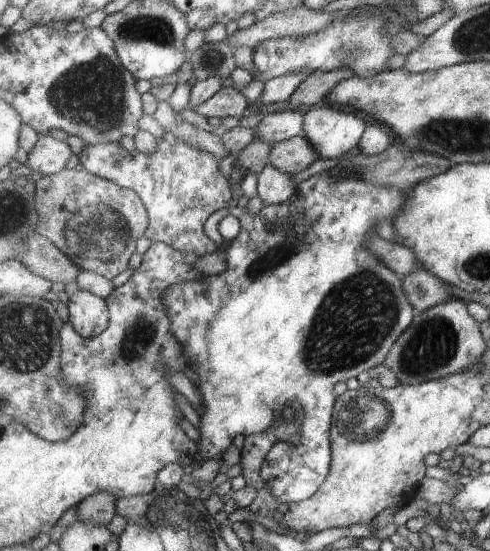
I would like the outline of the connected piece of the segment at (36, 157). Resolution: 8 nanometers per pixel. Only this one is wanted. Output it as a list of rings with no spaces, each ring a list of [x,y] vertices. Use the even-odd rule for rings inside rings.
[[[43,134],[35,149],[28,153],[24,165],[41,176],[51,175],[59,173],[73,157],[75,151],[69,143],[55,139],[50,134]]]

